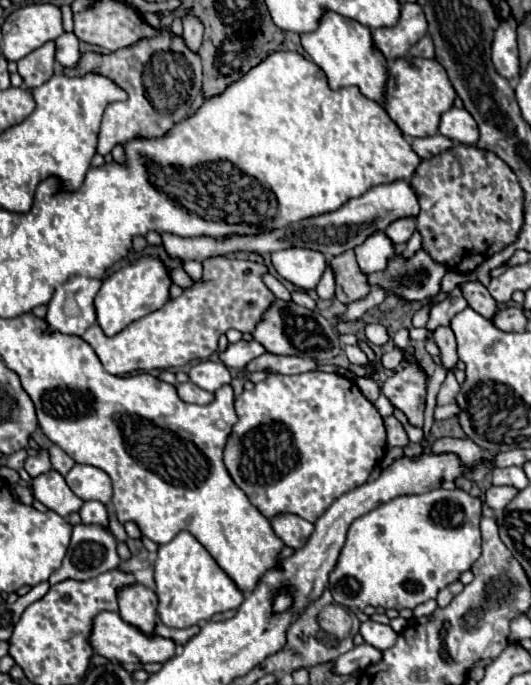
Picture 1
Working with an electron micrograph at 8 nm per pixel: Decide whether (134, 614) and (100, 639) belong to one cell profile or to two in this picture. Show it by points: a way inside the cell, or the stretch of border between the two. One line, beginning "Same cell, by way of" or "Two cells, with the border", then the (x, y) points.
Two cells, with the border (118, 611), (121, 615), (121, 618), (129, 622), (129, 624), (136, 626), (137, 628), (139, 628), (139, 630), (145, 632), (145, 634), (154, 634)

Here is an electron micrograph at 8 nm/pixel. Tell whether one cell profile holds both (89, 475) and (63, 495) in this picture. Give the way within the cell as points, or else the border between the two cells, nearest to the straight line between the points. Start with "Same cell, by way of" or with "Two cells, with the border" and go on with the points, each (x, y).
Two cells, with the border (65, 477), (71, 490), (84, 501)

